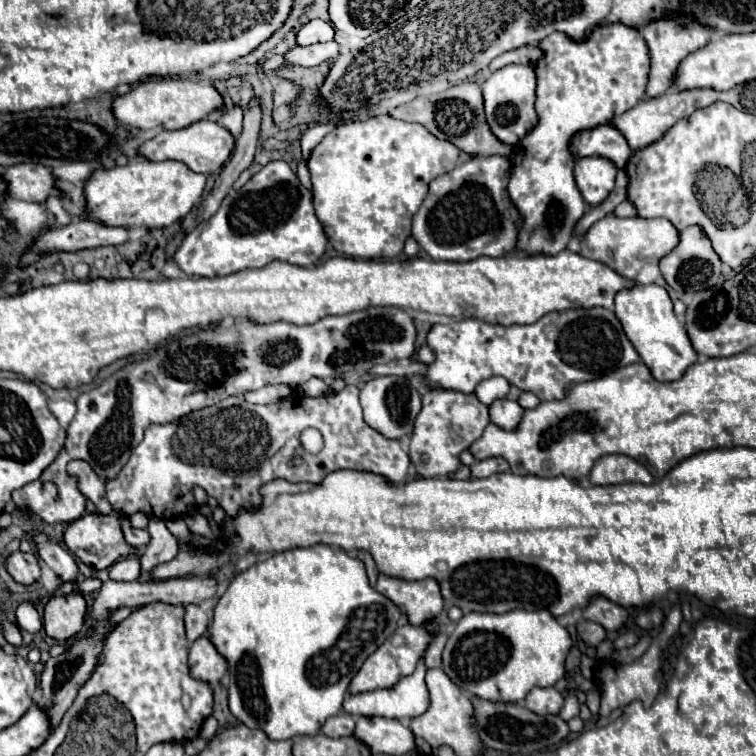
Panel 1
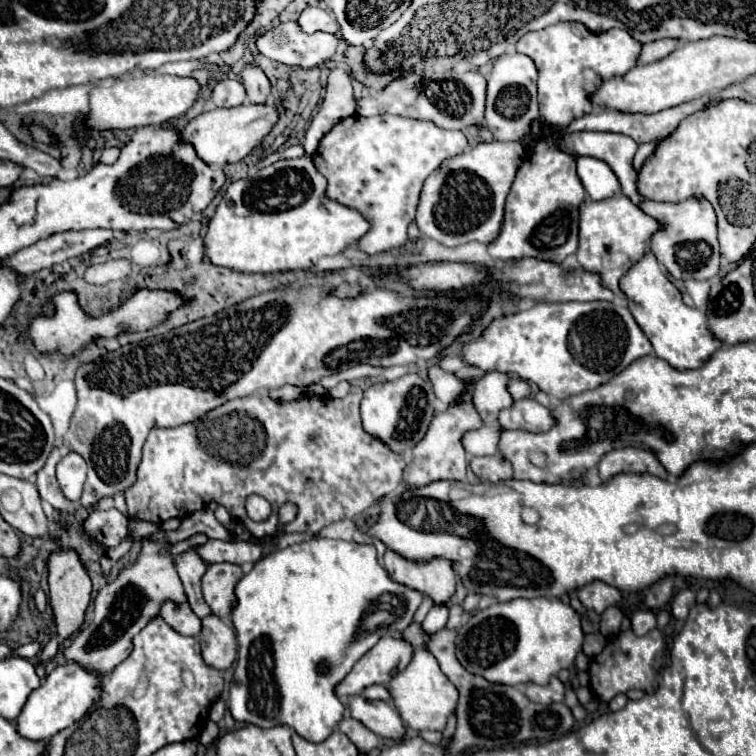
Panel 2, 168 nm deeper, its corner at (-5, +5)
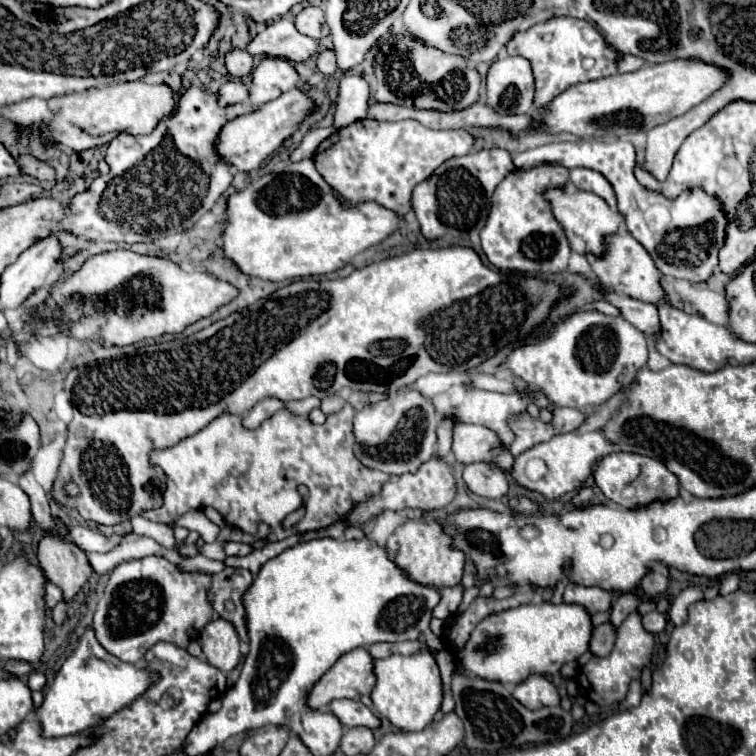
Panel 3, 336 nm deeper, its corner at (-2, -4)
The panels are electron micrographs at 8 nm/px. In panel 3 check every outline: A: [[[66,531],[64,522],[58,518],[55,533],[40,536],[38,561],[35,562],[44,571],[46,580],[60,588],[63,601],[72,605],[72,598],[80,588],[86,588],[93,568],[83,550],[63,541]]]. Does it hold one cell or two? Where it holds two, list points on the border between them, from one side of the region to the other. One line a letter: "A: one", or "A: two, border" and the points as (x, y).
A: one

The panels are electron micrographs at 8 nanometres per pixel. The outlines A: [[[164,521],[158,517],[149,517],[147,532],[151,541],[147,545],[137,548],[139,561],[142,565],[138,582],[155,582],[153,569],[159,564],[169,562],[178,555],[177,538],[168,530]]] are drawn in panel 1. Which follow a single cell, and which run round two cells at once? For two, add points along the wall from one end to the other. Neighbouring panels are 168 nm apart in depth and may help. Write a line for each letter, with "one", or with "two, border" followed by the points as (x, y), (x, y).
A: one

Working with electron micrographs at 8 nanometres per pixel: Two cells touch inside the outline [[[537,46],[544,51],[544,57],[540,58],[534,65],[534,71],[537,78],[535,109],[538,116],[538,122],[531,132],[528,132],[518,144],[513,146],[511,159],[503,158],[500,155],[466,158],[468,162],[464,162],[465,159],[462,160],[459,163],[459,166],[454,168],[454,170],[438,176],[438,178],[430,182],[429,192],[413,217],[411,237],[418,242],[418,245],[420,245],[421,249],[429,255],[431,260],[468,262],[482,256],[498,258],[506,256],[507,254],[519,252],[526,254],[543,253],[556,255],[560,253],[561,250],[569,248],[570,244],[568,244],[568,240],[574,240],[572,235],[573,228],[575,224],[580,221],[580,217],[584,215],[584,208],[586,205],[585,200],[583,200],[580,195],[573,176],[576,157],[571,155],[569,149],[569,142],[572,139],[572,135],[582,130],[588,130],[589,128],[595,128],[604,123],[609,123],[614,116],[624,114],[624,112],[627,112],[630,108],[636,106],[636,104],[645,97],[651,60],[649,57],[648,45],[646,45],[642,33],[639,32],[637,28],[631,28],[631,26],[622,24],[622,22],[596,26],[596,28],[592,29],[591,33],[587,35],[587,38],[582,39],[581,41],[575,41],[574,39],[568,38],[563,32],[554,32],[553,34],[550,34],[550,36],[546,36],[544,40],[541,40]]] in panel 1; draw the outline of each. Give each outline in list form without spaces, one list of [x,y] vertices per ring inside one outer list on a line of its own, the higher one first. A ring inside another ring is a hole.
[[[622,22],[596,26],[587,38],[581,41],[568,38],[563,32],[554,32],[541,40],[537,46],[544,51],[544,57],[534,65],[537,78],[535,109],[538,122],[531,132],[513,146],[508,195],[524,219],[517,250],[526,254],[556,255],[569,248],[568,240],[574,240],[573,228],[585,213],[586,203],[573,176],[576,157],[571,155],[569,149],[572,135],[609,123],[614,116],[624,114],[636,106],[645,97],[651,60],[642,33]]]
[[[500,155],[466,160],[430,182],[429,192],[413,217],[411,237],[436,261],[468,262],[482,256],[519,253],[518,237],[524,219],[508,195],[511,161]]]

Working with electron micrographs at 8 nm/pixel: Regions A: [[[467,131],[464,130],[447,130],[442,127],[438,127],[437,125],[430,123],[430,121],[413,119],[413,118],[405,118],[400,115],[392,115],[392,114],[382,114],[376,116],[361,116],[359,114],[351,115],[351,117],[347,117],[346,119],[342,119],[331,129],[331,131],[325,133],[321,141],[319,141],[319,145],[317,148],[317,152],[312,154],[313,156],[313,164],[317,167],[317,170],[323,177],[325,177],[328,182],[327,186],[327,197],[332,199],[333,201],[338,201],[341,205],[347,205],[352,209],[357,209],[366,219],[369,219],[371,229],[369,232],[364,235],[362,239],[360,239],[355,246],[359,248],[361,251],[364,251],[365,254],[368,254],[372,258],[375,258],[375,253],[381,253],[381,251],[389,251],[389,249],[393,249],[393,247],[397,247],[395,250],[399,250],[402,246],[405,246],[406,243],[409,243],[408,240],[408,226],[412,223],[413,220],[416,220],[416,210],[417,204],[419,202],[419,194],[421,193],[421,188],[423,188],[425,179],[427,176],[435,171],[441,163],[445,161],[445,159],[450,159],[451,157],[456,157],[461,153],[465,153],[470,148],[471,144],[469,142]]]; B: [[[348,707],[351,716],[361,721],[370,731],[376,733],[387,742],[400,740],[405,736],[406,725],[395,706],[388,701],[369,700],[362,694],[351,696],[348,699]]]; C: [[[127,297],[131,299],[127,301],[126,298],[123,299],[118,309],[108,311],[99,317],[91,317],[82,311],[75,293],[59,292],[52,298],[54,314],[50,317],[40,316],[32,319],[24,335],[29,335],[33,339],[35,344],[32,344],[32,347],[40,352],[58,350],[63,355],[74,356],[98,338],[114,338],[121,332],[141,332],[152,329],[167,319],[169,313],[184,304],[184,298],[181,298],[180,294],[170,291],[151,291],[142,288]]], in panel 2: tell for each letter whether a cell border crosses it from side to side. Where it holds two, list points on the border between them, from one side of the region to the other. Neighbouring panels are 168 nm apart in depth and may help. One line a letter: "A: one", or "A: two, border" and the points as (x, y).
A: one
B: one
C: one

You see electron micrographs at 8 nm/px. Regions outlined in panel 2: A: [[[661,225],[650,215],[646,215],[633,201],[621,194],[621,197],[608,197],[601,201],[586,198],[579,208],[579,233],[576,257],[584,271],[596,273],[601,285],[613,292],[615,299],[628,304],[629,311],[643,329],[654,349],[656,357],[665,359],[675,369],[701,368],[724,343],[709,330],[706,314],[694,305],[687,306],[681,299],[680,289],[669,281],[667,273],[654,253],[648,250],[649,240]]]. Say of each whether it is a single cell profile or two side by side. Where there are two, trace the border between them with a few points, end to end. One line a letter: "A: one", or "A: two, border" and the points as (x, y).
A: two, border (647, 249), (644, 255), (631, 264), (618, 280), (618, 286), (625, 296), (625, 301)

